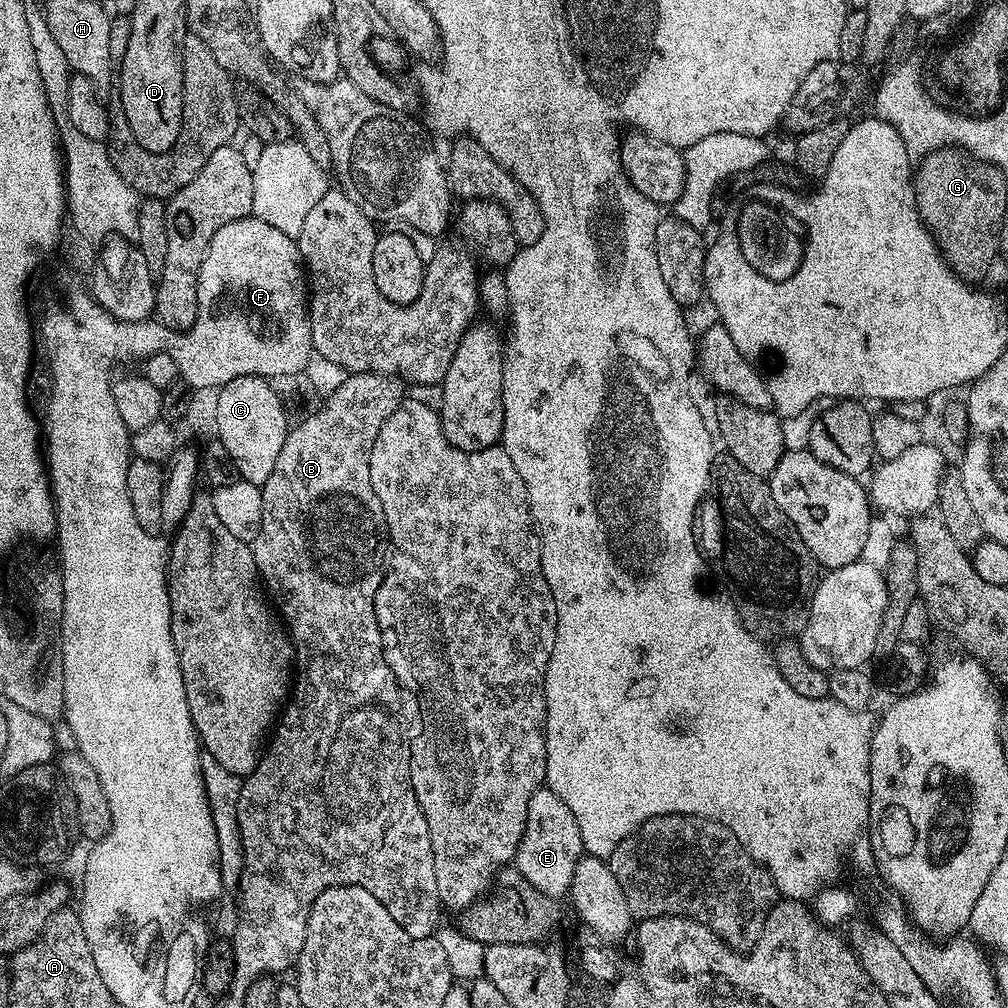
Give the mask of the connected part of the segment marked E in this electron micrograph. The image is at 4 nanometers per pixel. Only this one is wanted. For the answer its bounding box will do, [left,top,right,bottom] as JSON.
[514,786,585,898]

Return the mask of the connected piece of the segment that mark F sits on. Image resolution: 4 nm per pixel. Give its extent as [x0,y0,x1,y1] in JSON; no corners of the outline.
[148,215,314,390]

